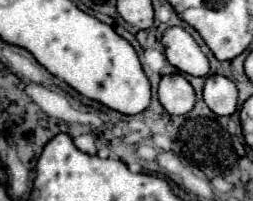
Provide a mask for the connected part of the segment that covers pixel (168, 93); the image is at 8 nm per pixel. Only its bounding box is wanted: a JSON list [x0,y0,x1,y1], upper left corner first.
[158,73,196,115]

